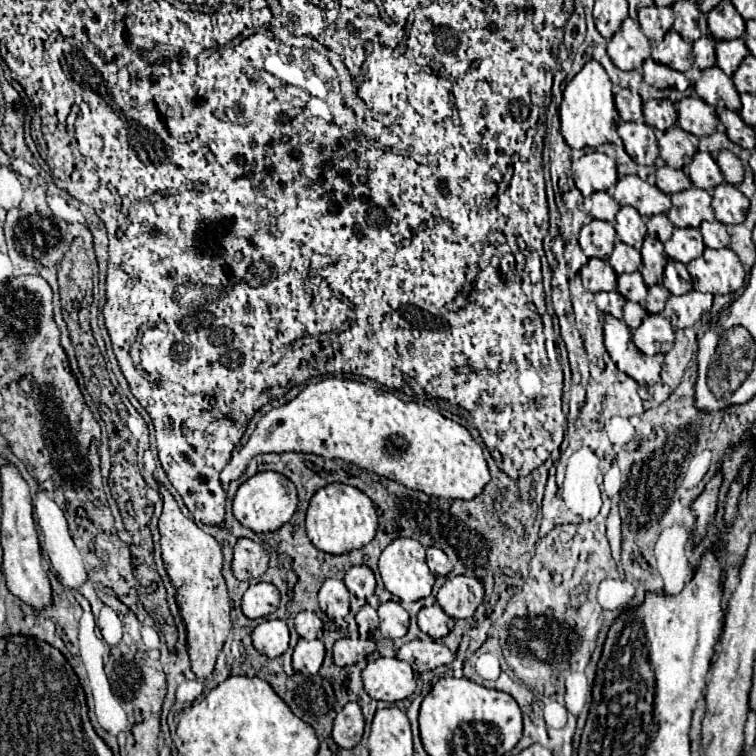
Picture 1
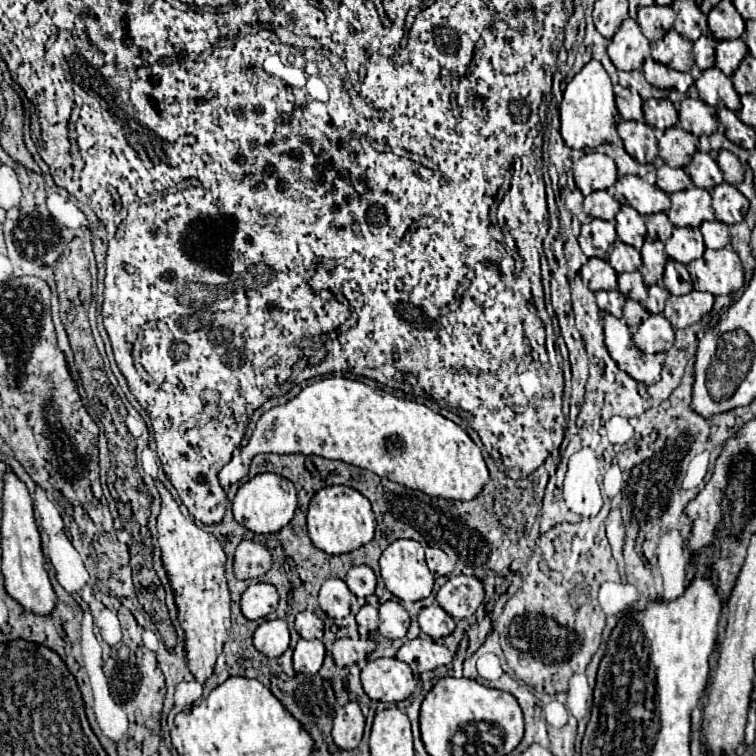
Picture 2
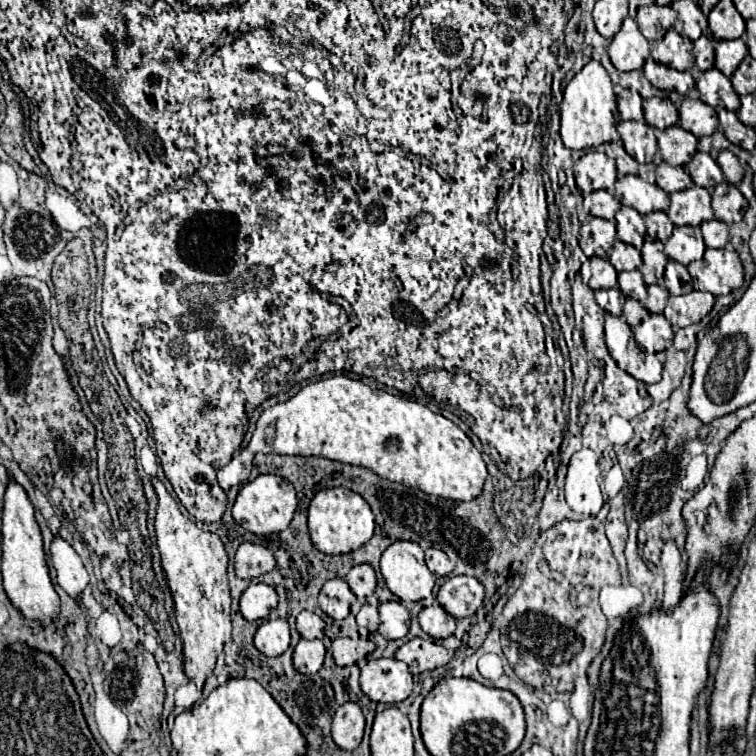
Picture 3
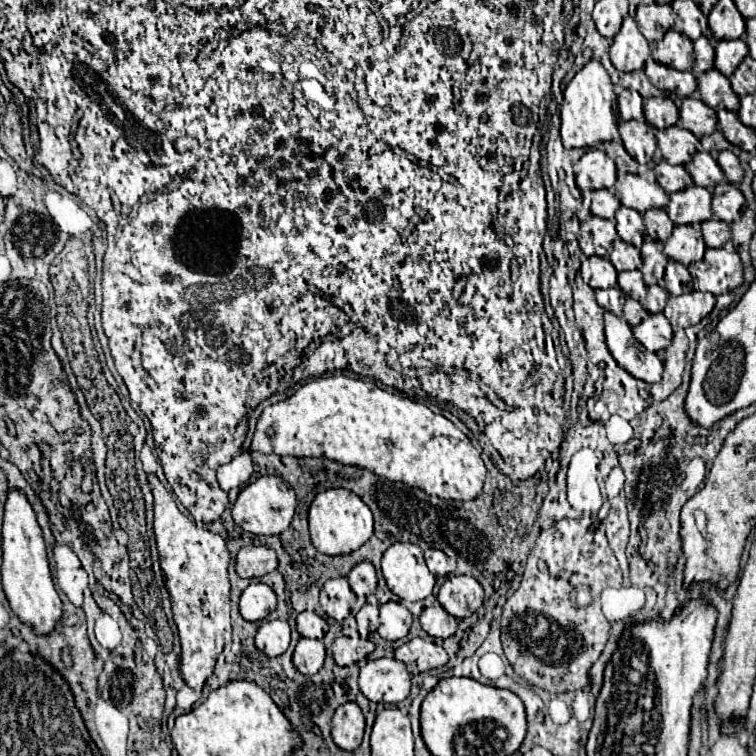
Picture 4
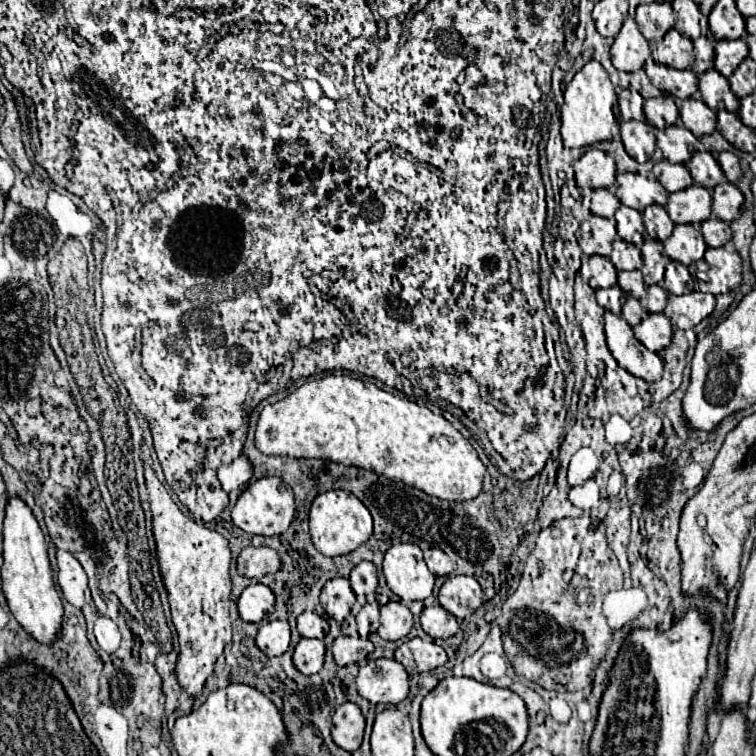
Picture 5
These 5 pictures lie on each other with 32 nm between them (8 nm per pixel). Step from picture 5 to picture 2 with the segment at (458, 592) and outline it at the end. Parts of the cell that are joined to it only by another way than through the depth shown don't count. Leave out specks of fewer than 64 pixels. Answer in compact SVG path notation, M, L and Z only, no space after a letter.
M450 576L436 594L438 604L452 618L468 618L484 600L484 586L474 576Z

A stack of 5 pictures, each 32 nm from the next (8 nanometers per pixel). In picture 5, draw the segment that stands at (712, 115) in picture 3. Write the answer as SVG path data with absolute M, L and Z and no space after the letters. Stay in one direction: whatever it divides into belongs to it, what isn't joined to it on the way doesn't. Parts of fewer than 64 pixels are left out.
M686 98L680 108L680 122L696 138L700 138L716 130L716 112L710 110L702 100Z

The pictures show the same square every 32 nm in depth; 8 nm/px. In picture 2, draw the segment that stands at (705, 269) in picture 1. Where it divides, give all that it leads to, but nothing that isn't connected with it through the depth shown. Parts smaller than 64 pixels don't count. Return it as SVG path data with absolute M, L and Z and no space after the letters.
M732 248L706 250L700 262L692 264L692 274L696 278L700 292L732 294L744 284L744 270L738 254Z

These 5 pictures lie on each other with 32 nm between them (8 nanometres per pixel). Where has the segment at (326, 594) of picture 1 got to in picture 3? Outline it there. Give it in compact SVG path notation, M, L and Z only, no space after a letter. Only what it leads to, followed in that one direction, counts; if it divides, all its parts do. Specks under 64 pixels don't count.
M342 578L328 580L320 590L320 608L334 620L342 620L350 614L352 600L354 594Z

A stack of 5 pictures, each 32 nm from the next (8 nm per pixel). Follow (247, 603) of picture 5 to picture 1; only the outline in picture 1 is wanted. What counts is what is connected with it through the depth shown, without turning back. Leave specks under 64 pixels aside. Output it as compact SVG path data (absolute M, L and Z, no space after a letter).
M262 582L262 584L250 584L242 598L242 612L248 618L264 618L268 614L274 614L280 604L280 592L274 584Z

